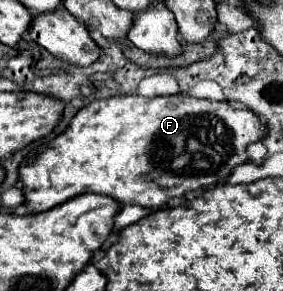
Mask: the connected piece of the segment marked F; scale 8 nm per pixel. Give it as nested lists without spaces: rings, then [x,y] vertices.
[[[125,95],[125,97],[109,97],[109,99],[101,99],[101,101],[91,101],[89,105],[83,107],[83,111],[77,111],[73,117],[73,123],[61,133],[57,135],[53,141],[49,141],[49,147],[45,147],[39,155],[31,157],[25,165],[19,167],[19,181],[23,183],[23,205],[27,205],[27,209],[31,213],[39,213],[39,211],[49,211],[51,207],[65,203],[81,193],[99,193],[99,195],[107,195],[111,199],[115,199],[121,205],[141,205],[145,209],[157,209],[159,205],[167,203],[169,197],[183,197],[189,191],[195,191],[199,187],[213,187],[213,185],[221,185],[225,183],[225,177],[231,173],[231,169],[235,165],[241,165],[247,161],[245,157],[245,147],[249,143],[259,141],[265,135],[265,125],[257,119],[255,113],[251,113],[245,107],[237,107],[237,105],[229,105],[225,101],[211,101],[211,99],[197,99],[197,97],[185,97],[183,95],[171,95],[171,97],[141,97],[141,95]]]

